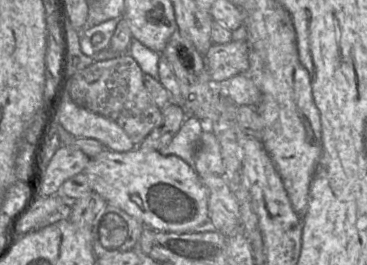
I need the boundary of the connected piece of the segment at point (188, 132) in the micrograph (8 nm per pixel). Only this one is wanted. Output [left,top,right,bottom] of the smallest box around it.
[159,115,207,166]

